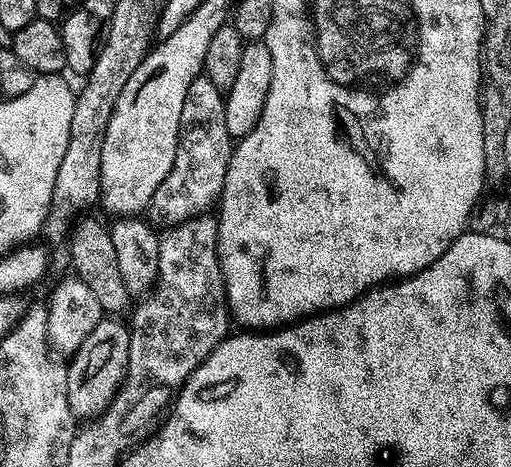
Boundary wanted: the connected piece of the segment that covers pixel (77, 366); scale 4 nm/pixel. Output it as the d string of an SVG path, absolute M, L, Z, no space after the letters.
M105 316L83 340L78 350L71 354L67 372L67 394L74 415L88 420L109 406L123 384L129 363L129 327L117 316Z

